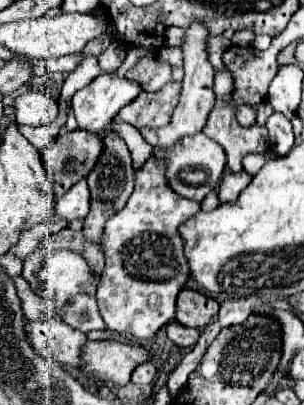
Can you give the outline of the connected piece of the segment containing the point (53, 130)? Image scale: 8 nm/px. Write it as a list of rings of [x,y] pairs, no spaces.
[[[58,116],[54,122],[48,125],[30,127],[27,125],[18,125],[20,134],[24,134],[24,138],[28,140],[39,151],[54,142],[54,138],[58,136],[58,128],[66,124],[66,116]]]

